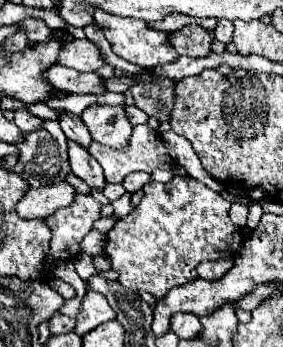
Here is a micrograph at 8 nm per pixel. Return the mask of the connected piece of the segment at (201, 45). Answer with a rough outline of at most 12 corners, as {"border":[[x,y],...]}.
{"border":[[187,24],[171,32],[177,54],[205,58],[211,54],[209,28]]}

